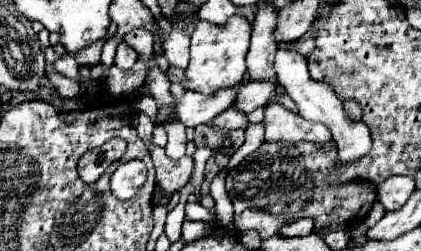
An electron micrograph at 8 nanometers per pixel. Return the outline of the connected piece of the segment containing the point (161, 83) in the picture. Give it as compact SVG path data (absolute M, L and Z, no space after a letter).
M152 66L148 70L146 86L148 86L148 92L152 94L152 98L156 100L158 108L164 108L166 104L174 104L176 98L170 94L170 80L168 80L166 74L160 72L158 66Z

